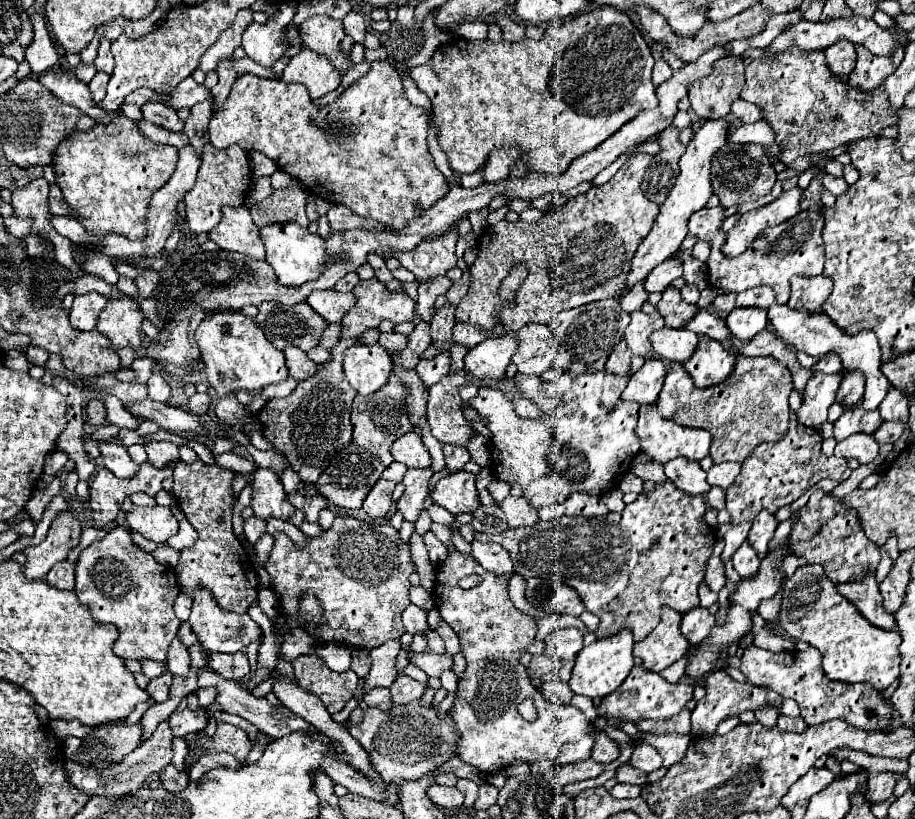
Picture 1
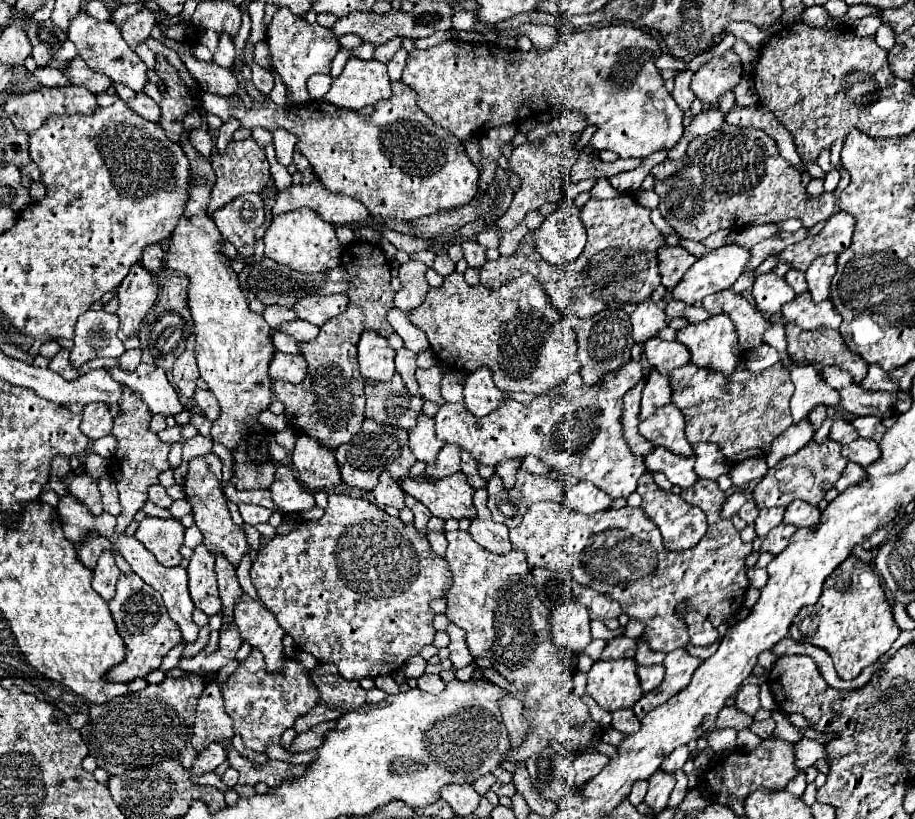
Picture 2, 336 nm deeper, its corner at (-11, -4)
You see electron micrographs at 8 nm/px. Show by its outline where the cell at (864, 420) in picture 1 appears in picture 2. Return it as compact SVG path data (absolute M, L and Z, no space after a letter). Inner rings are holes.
M835 419L833 427L831 427L831 433L829 433L829 439L831 439L831 441L837 441L837 443L845 445L845 443L855 441L857 437L859 437L859 435L857 435L857 431L855 431L855 427L853 427L851 423L847 423L847 421L843 421L843 419Z

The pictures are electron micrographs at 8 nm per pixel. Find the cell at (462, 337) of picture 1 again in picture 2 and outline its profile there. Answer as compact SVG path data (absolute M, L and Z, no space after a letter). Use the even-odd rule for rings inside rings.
M451 273L445 277L441 287L429 287L423 303L407 311L407 315L409 321L427 335L435 357L445 367L473 373L485 365L493 371L495 385L507 393L525 391L541 395L567 379L571 373L579 371L579 361L575 357L575 333L571 331L571 325L557 309L553 309L547 293L529 273L503 285L497 291L485 289L481 283L471 287L465 283L461 273Z

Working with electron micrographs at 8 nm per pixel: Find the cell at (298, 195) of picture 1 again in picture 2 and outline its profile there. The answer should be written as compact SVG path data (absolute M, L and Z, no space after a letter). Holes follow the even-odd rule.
M319 179L309 185L301 183L301 185L291 185L285 191L279 191L271 211L273 215L281 215L301 207L313 209L321 219L333 225L351 225L369 219L369 211L365 209L365 205L353 201L351 197L329 193Z

